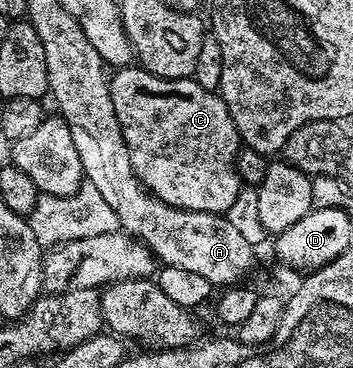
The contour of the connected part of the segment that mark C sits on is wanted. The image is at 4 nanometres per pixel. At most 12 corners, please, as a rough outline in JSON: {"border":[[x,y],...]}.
{"border":[[135,65],[110,76],[144,188],[223,215],[241,188],[225,101]]}

